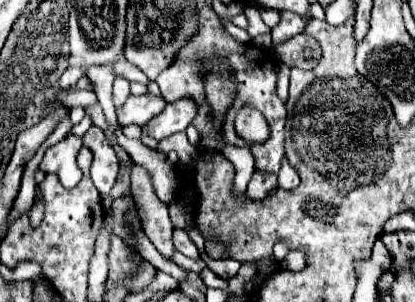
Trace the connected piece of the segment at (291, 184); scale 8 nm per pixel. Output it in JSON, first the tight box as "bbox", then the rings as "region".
{"bbox":[279,160,299,190],"region":[[[283,160],[283,166],[279,170],[279,186],[285,190],[297,188],[299,186],[299,174],[289,166],[287,160]]]}

